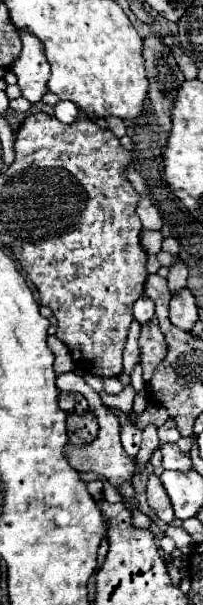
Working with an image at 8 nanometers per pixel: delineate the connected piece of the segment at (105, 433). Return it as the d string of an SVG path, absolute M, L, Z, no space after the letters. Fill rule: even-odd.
M70 371L70 373L62 373L62 375L58 377L56 385L58 385L60 391L82 393L82 395L88 399L88 405L92 407L92 411L94 411L94 415L96 415L96 419L98 419L98 425L100 425L96 441L94 441L92 445L88 445L86 449L78 449L78 447L68 445L68 449L70 449L70 455L68 455L68 457L70 457L70 463L76 465L76 469L82 471L82 473L92 471L92 473L96 473L96 475L106 477L106 481L108 481L110 485L120 483L120 479L124 479L124 483L130 483L130 481L132 481L132 475L134 475L134 461L124 453L124 449L122 449L122 445L120 445L120 421L118 421L118 417L116 417L110 409L106 409L106 407L102 405L100 395L98 395L92 387L88 387L88 385L84 383L84 379L78 377L76 373L72 373L72 371Z

